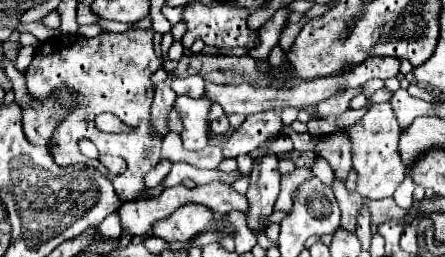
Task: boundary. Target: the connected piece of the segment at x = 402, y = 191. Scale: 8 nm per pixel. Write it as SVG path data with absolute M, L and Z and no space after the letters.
M406 176L406 178L402 180L402 184L400 184L400 186L396 188L396 192L394 192L396 204L402 206L402 208L410 208L410 206L412 206L412 192L414 192L414 188L416 188L414 180L412 180L410 176Z

